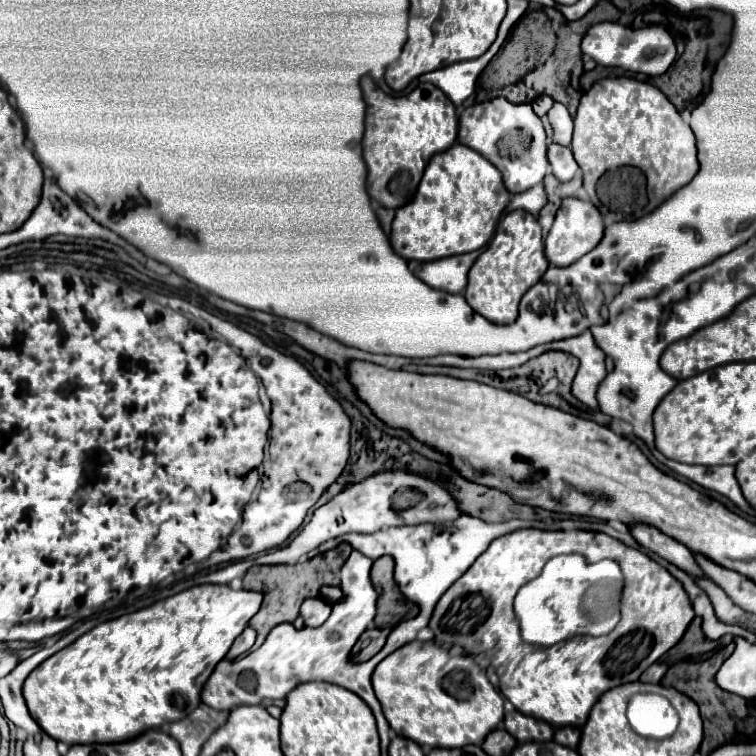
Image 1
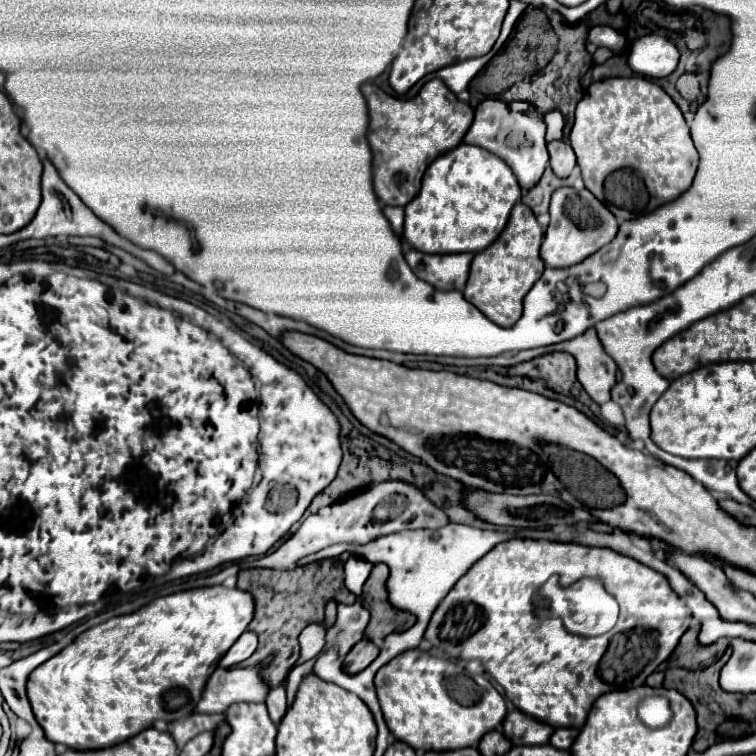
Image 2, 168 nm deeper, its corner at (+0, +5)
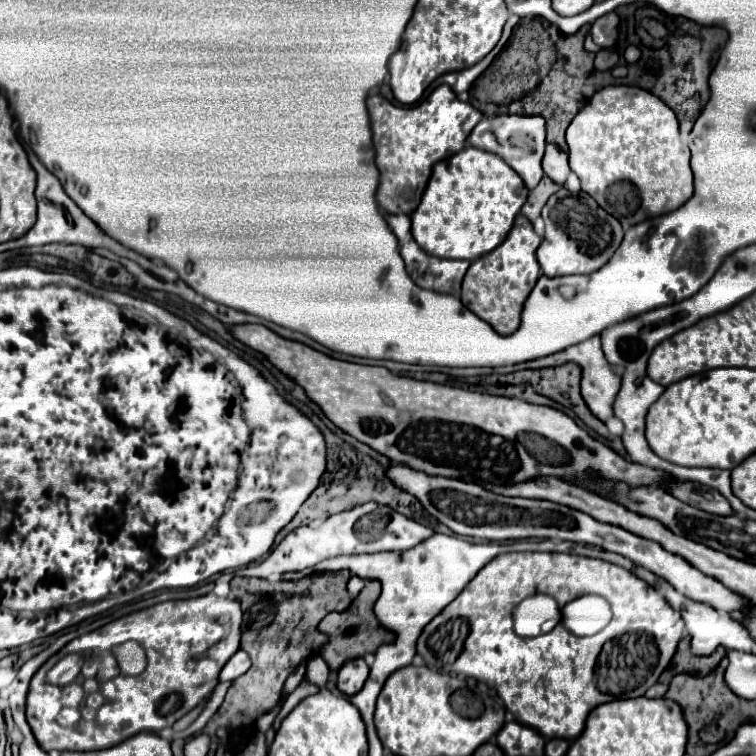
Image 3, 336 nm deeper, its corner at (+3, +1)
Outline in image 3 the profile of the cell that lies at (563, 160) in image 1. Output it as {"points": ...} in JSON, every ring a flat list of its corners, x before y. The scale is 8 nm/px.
{"points":[[546,145,546,153,542,159,542,167,544,173,558,185,564,185,564,181,570,175,570,167,568,167,568,155,558,147,558,145]]}

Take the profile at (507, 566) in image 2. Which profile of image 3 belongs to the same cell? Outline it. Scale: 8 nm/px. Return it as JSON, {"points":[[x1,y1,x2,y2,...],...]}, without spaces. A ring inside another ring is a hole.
{"points":[[526,551,526,553,498,555,494,557,494,561,490,561,490,565,486,565,486,569,480,569,480,573,462,589,462,593,424,627,416,649,424,657,430,669,476,677,486,685,494,687,502,697,506,709,514,713,516,721,522,721,522,725,530,725,532,729,538,729,538,733,542,733,546,739,550,737,576,739,582,733,584,721,594,707,608,703,612,699,634,697,638,687,644,685,650,675,658,677,666,669,678,647,678,641,682,639,682,631,684,631,684,621,680,613,674,611,656,589,652,589,646,581,626,571,624,567,572,553],[538,593,554,597,556,603,568,603,568,599,586,593,598,593,606,597,612,605,614,613,612,623,594,637,574,637,568,631,550,631,534,639,518,637,514,633,512,611,520,601],[606,643,614,645,616,651,610,653,612,655,610,663,600,663,604,665,602,673,598,671,598,657,602,655]]}

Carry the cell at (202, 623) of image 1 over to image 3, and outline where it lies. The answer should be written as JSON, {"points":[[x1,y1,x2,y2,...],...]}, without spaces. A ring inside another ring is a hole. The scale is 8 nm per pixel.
{"points":[[208,593,204,597,196,597,196,599,184,599,184,601,166,601,166,603,158,603,154,607,148,607,148,609,142,609,142,611,136,611,132,615,126,615,126,617,120,617,92,633,86,633,74,641,70,641,64,649,60,649,54,657,50,657,50,661,46,661,46,665,42,665,42,669,38,669,38,673,32,677,32,687,28,689,28,701,26,701,26,719,32,727,32,733,38,741,38,745,44,749,44,751,52,751,52,749,58,749,58,751,96,751,96,749,108,749,108,747,114,747,118,745,120,741,140,733,140,731,160,731,164,727,172,727,174,721,178,721,180,717,184,717,188,711,192,711,198,703,202,703,216,687,218,683,218,673,222,669,222,665,238,651,240,647,240,637,242,637,242,609,240,609,240,601,238,599,232,599,232,597,218,597,214,593],[126,641,138,641,144,651,146,651,146,657,148,657,148,665,146,669,140,673,140,675,122,675,120,669,118,669,118,661,114,657,114,647,116,645,122,645]]}

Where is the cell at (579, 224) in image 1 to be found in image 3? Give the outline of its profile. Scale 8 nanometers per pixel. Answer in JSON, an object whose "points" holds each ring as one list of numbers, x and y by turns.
{"points":[[560,187,560,191,550,197,546,209,542,209,542,217,546,223,546,235,536,251,536,257,542,273,548,277,592,273,600,269,612,257,624,237,622,225,616,217,598,207,590,195,574,195,566,187]]}

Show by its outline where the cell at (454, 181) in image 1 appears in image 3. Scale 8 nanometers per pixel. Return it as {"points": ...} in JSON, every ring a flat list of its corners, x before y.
{"points":[[466,147,460,153,452,155,448,161,440,161,434,165,422,201,418,209,412,213,412,237,416,239,420,249,426,251,428,255,474,261,490,253,504,241,526,197,528,191,524,189,520,175,512,167,508,167,498,155,476,147]]}

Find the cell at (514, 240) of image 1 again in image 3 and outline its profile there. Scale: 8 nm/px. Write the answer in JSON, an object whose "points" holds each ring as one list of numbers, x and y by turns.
{"points":[[518,215,504,243,472,261,466,271,462,281,462,303,482,321,492,325,500,335,510,335,520,325,522,305,540,277,540,265,536,261,536,249,540,241,542,239,536,235,532,223,524,215]]}

